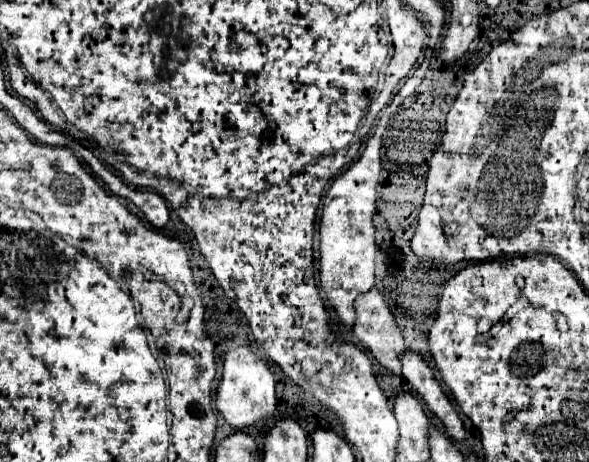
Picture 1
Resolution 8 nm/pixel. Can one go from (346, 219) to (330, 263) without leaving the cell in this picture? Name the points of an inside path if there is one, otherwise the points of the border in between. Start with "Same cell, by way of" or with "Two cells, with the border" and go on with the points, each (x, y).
Same cell, by way of (341, 241)

